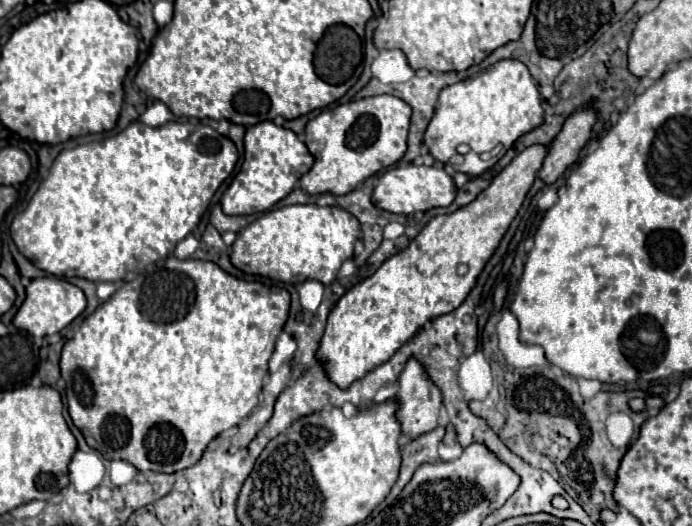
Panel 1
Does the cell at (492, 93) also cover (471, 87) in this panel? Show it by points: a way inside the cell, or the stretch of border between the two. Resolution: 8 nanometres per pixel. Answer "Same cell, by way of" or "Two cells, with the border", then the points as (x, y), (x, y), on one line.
Same cell, by way of (482, 91)

